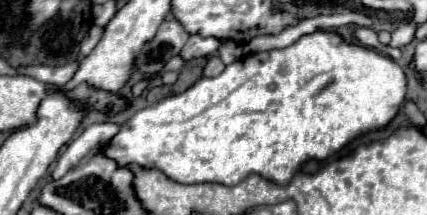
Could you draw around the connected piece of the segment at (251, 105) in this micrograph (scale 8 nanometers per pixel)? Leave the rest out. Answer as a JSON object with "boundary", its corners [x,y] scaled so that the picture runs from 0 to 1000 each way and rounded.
{"boundary":[[[742,144],[733,163],[710,163],[700,191],[691,191],[686,209],[667,219],[667,228],[639,228],[639,237],[621,237],[621,247],[597,247],[583,265],[569,265],[541,302],[527,312],[527,330],[508,358],[475,358],[466,367],[457,395],[447,395],[438,423],[419,433],[419,442],[400,442],[363,488],[349,488],[330,516],[321,516],[297,572],[288,572],[279,591],[279,609],[269,619],[269,637],[255,656],[255,674],[241,693],[241,712],[251,730],[260,730],[265,749],[274,749],[279,767],[326,767],[335,786],[372,786],[382,795],[396,833],[415,842],[415,851],[518,851],[518,860],[555,860],[560,833],[588,814],[588,805],[607,805],[611,823],[625,823],[653,860],[667,860],[691,795],[724,740],[766,740],[780,712],[789,712],[794,693],[803,693],[817,656],[827,656],[831,637],[874,609],[874,600],[892,600],[902,591],[934,516],[934,498],[948,479],[948,433],[953,433],[953,377],[948,377],[948,340],[944,321],[911,265],[888,256],[883,237],[864,228],[864,219],[845,219],[845,209],[822,209],[813,200],[799,163],[789,153],[766,153],[766,144]]]}

